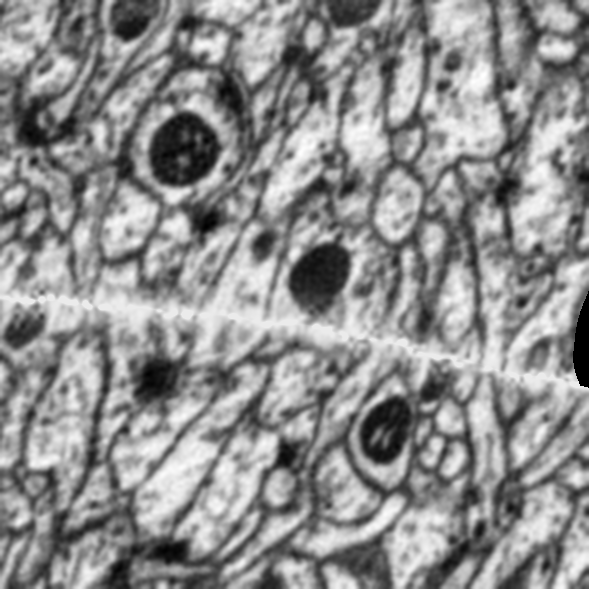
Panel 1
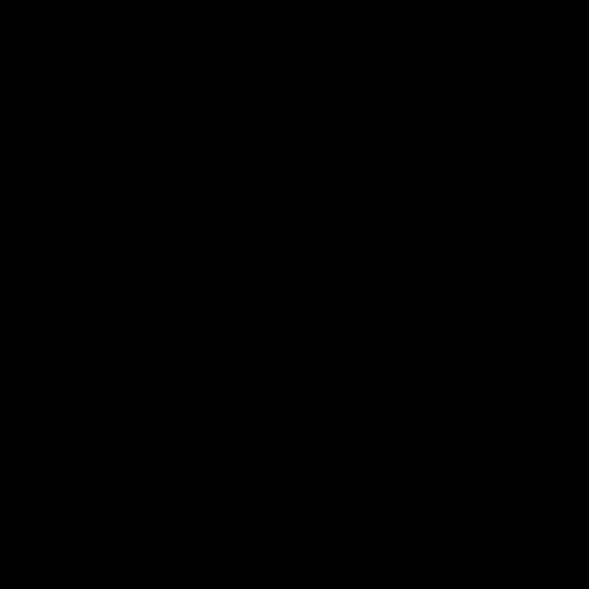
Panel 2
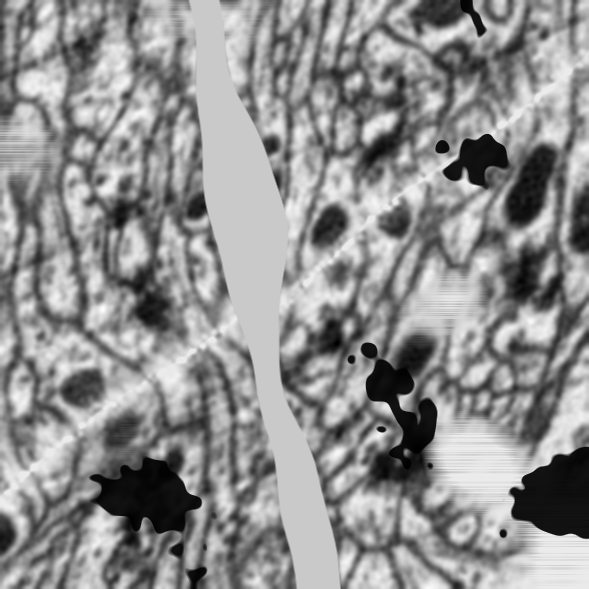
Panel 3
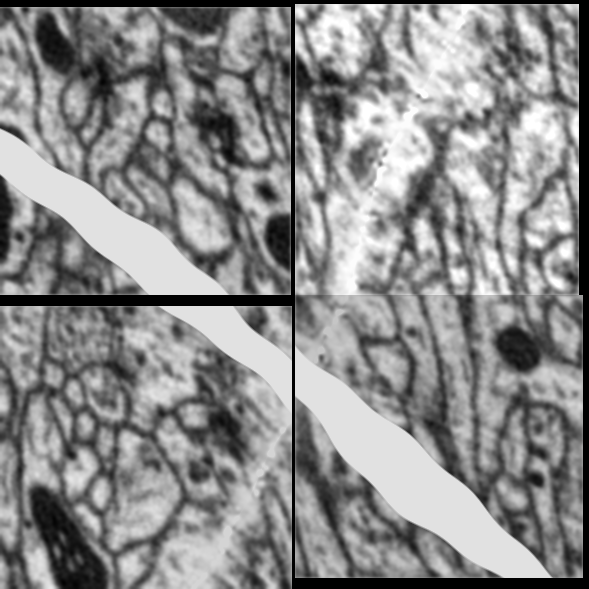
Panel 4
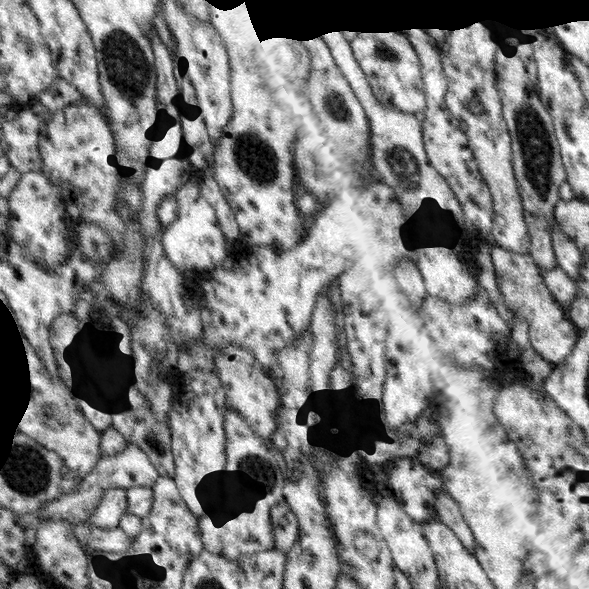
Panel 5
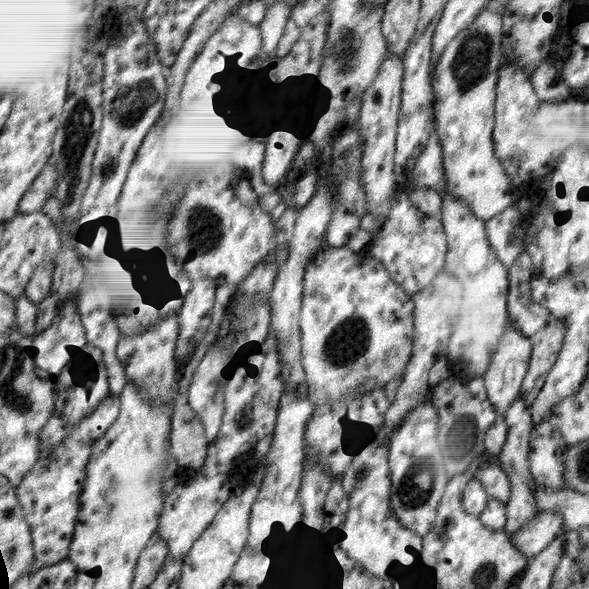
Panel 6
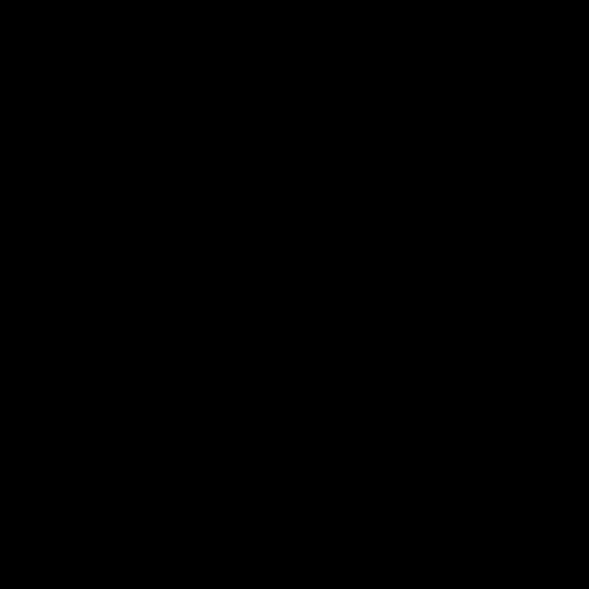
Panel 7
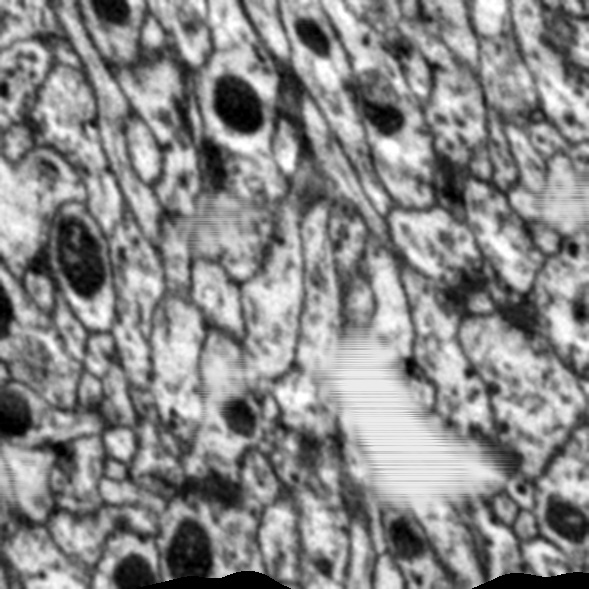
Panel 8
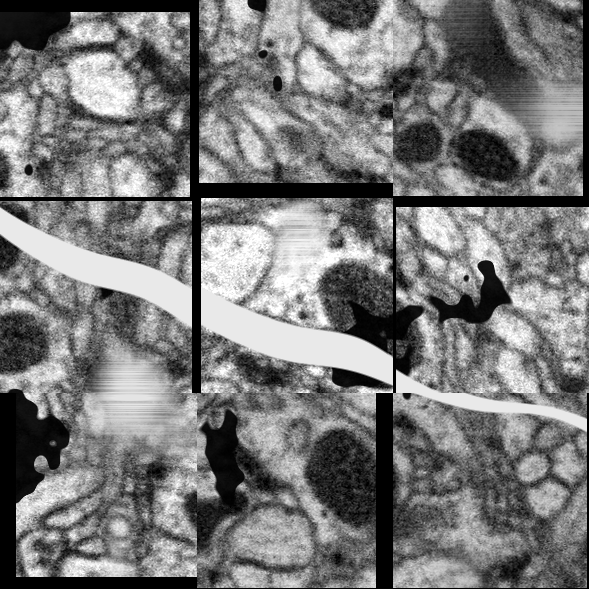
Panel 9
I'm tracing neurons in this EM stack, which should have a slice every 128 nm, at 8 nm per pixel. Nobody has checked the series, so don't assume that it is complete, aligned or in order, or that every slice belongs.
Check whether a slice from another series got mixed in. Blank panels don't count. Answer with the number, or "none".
9

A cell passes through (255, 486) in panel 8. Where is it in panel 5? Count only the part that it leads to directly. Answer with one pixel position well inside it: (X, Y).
(284, 527)

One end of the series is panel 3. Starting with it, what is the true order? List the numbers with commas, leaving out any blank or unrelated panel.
3, 4, 1, 6, 5, 8

